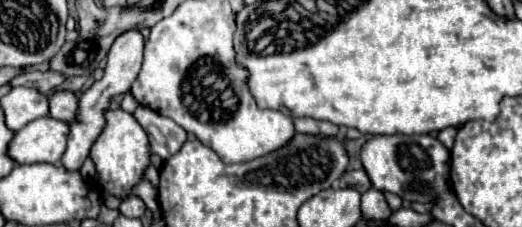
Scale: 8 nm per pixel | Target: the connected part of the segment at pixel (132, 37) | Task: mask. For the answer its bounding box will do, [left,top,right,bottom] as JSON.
[60,28,144,172]

